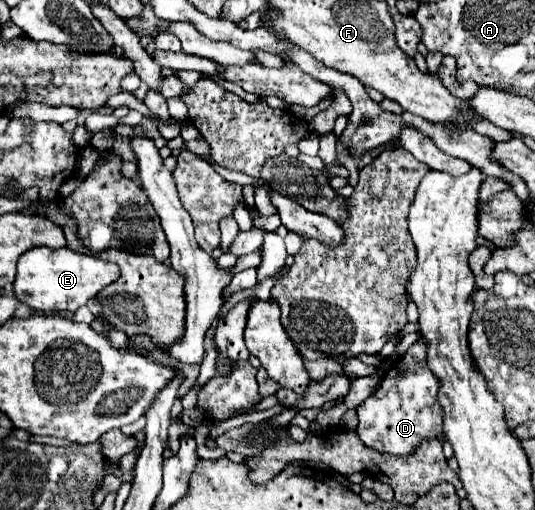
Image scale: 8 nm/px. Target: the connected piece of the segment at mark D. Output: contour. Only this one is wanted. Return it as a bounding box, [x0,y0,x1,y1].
[359,337,443,455]

